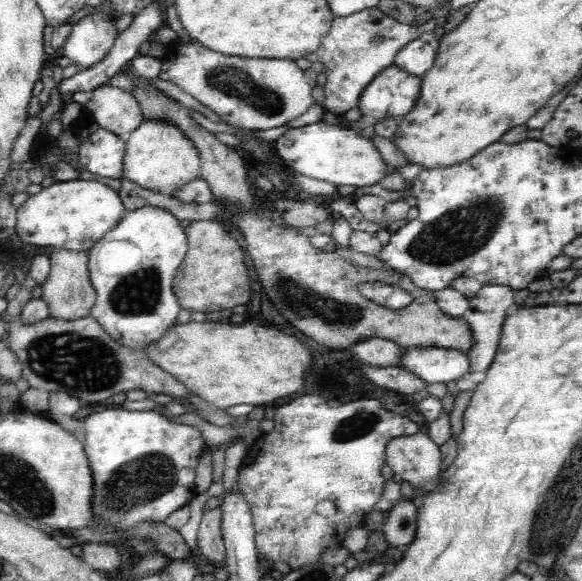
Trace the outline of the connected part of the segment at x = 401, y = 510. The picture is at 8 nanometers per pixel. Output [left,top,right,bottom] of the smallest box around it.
[382,496,417,547]

